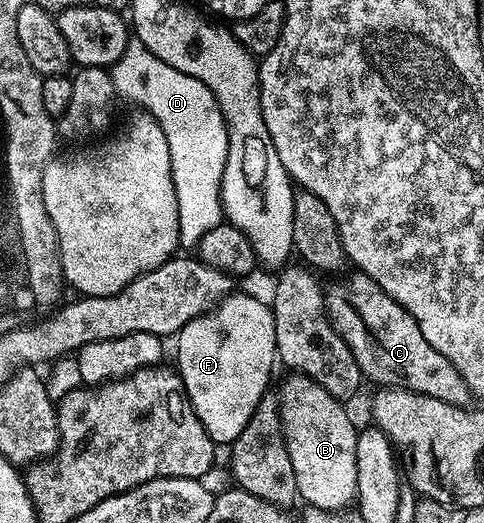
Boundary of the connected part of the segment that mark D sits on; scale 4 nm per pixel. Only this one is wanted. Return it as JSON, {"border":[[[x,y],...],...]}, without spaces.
{"border":[[[138,40],[127,43],[127,51],[121,60],[110,67],[109,73],[115,85],[116,95],[128,98],[140,106],[140,111],[146,112],[165,132],[165,140],[169,140],[169,160],[171,161],[171,176],[173,188],[177,198],[177,212],[179,213],[178,245],[180,247],[198,247],[202,240],[214,226],[224,221],[223,213],[223,173],[227,160],[227,125],[223,119],[221,108],[217,104],[215,94],[201,84],[193,76],[185,76],[185,72],[177,72],[177,68],[169,68],[165,60],[153,56],[145,44]]]}

